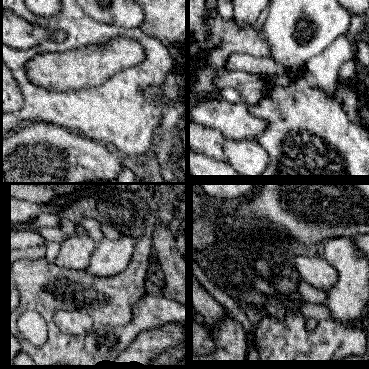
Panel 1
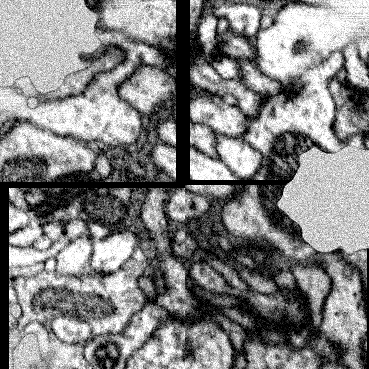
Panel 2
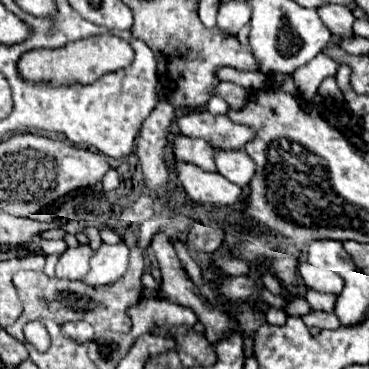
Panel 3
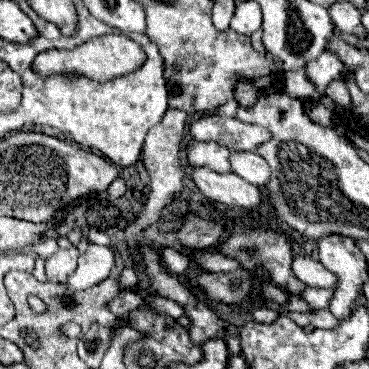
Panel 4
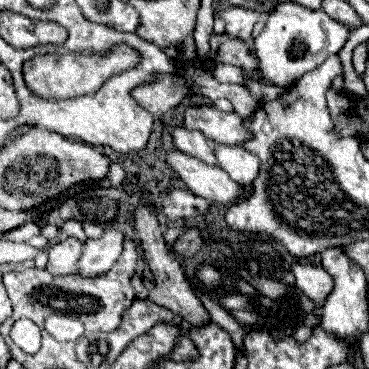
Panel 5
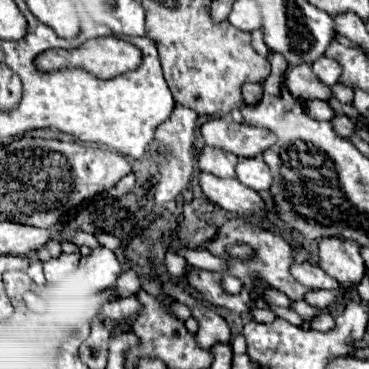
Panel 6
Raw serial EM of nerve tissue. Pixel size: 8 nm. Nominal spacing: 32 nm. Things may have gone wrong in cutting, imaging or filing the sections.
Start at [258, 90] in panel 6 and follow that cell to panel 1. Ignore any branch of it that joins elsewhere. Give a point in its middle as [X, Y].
[250, 84]

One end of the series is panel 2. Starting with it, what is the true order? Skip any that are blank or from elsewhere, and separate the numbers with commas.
2, 5, 1, 3, 4, 6

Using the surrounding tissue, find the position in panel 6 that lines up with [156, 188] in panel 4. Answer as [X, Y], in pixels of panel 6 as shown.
[162, 182]

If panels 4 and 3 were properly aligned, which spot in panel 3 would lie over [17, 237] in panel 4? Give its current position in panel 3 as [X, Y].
[28, 238]

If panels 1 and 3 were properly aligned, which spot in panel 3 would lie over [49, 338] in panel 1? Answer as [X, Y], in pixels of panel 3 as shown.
[54, 347]

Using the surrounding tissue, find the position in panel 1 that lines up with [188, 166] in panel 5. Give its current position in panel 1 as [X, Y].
[194, 160]

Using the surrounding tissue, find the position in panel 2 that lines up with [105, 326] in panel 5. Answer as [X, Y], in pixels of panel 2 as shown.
[114, 329]

